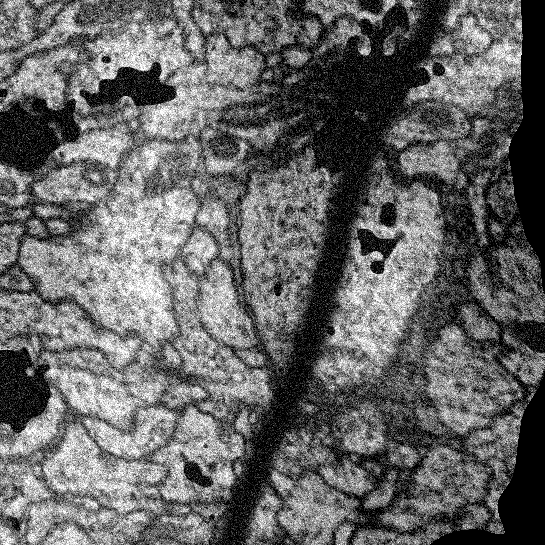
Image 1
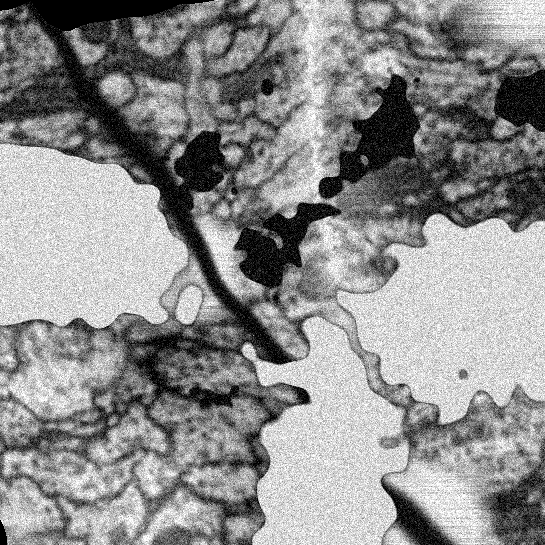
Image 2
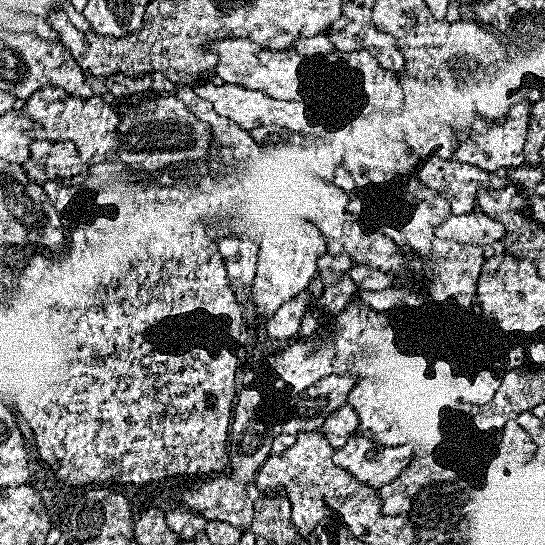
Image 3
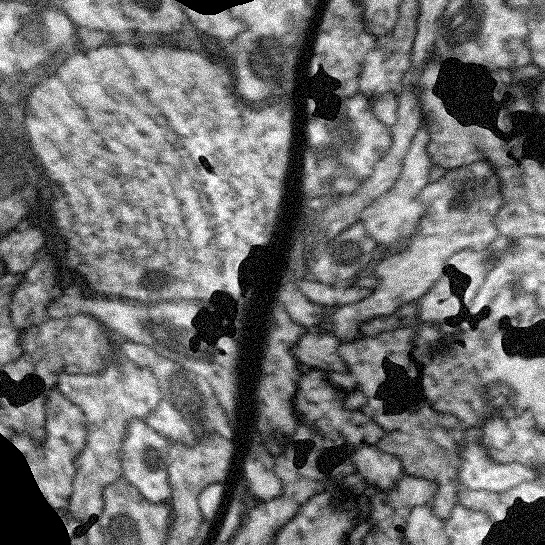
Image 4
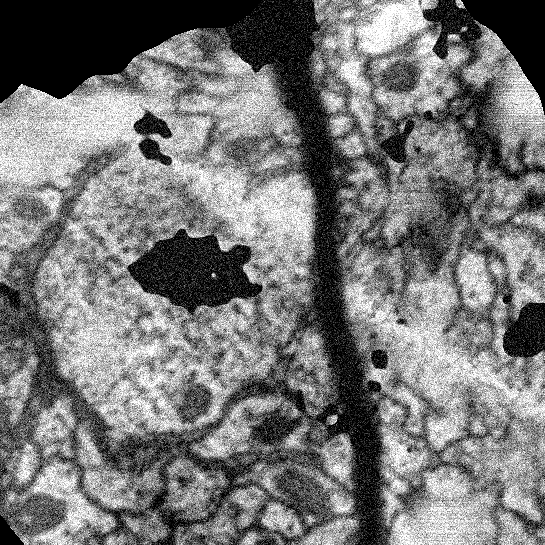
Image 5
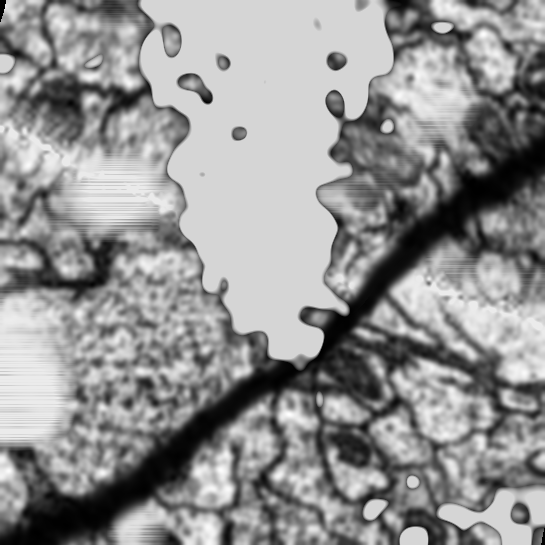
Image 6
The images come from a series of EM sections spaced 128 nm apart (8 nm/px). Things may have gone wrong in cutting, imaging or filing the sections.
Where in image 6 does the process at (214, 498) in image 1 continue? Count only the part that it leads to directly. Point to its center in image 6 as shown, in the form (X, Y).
(303, 477)

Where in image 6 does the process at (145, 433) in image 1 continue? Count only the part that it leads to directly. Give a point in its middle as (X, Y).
(354, 461)

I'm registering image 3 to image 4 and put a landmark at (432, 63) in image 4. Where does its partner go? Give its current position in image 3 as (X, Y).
(139, 54)

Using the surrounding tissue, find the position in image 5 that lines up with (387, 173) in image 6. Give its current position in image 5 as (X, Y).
(422, 283)

